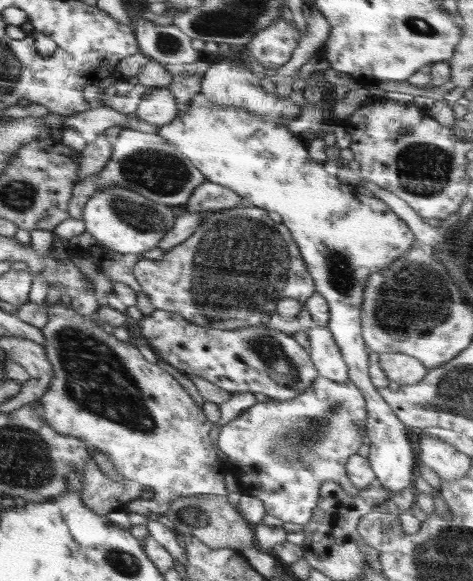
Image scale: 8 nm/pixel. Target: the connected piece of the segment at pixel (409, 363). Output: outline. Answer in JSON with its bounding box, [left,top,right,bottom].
[378,352,428,386]

